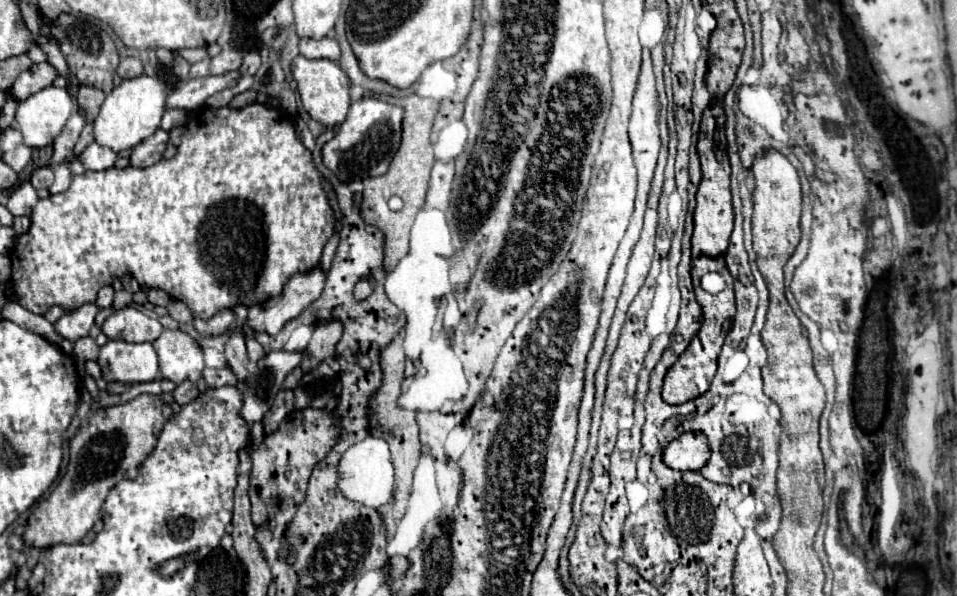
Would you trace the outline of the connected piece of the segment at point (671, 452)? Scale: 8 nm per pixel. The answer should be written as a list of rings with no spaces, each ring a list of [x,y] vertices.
[[[687,432],[673,440],[665,452],[663,462],[673,470],[701,470],[711,458],[709,440],[703,432]]]

